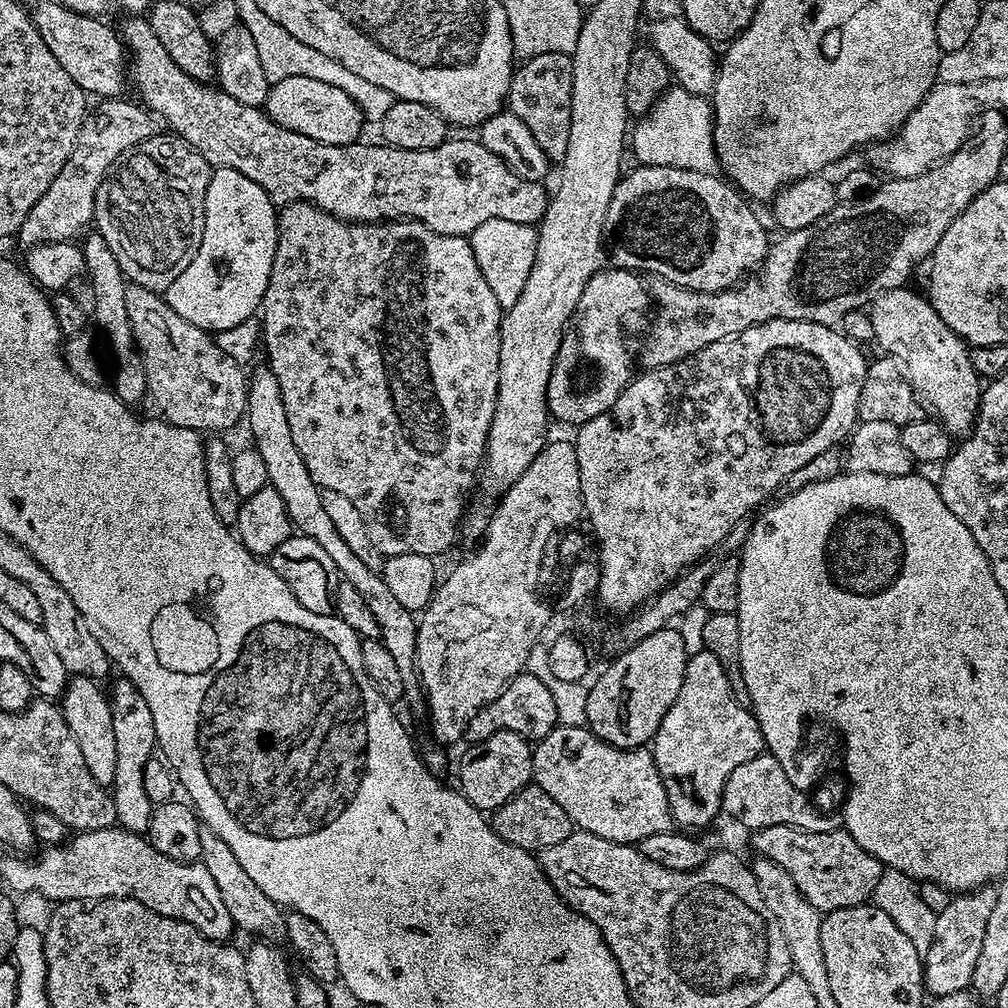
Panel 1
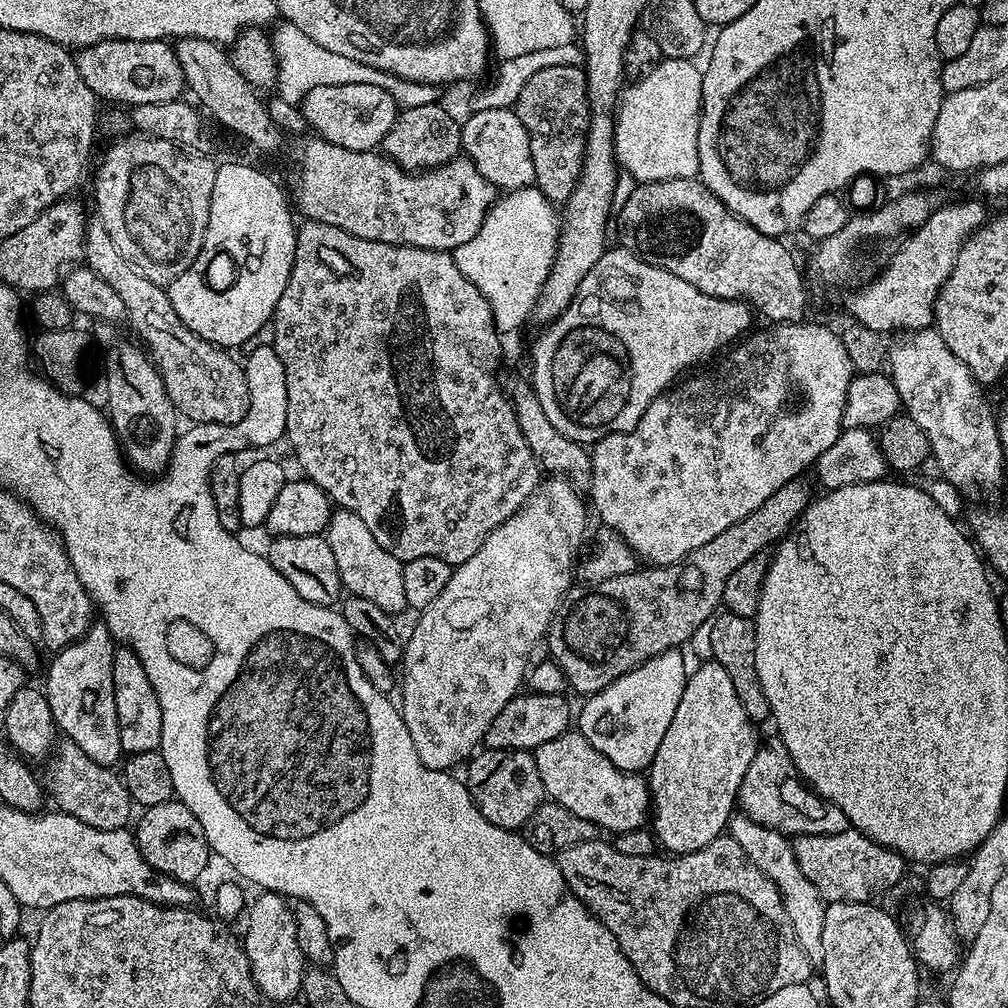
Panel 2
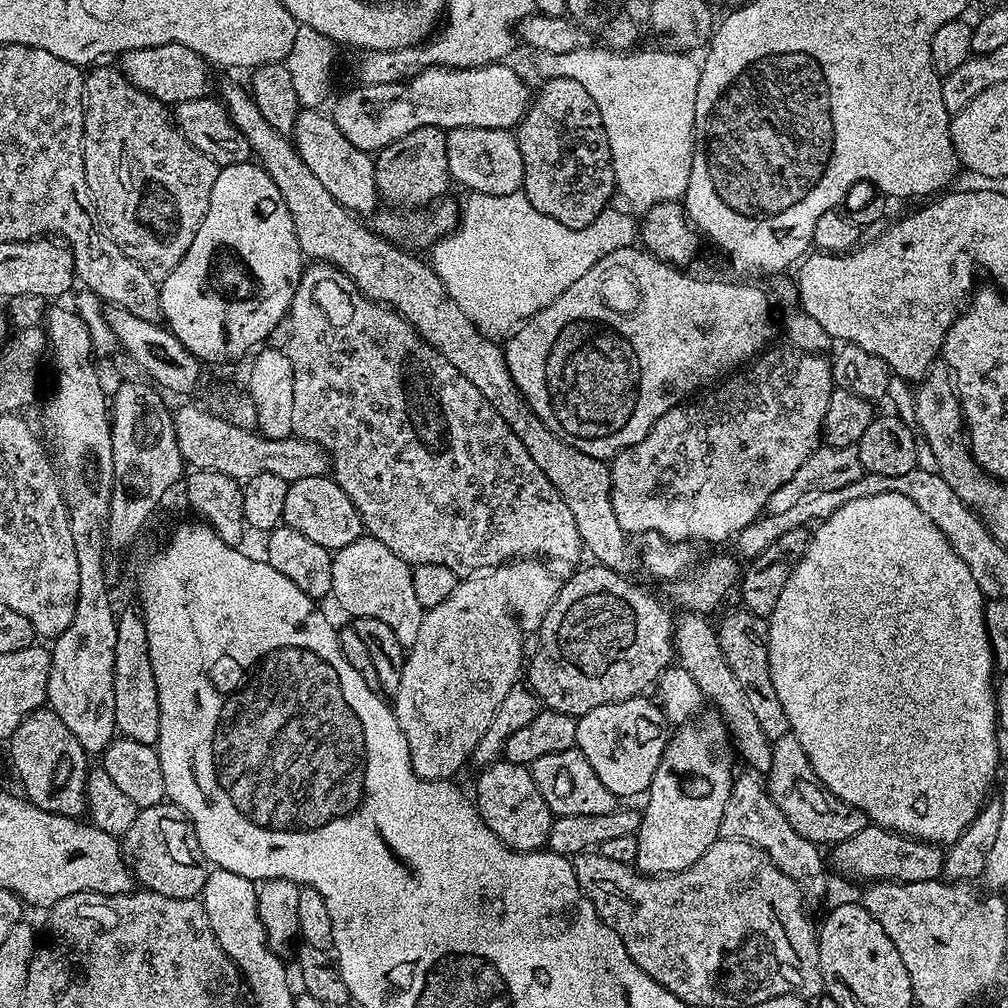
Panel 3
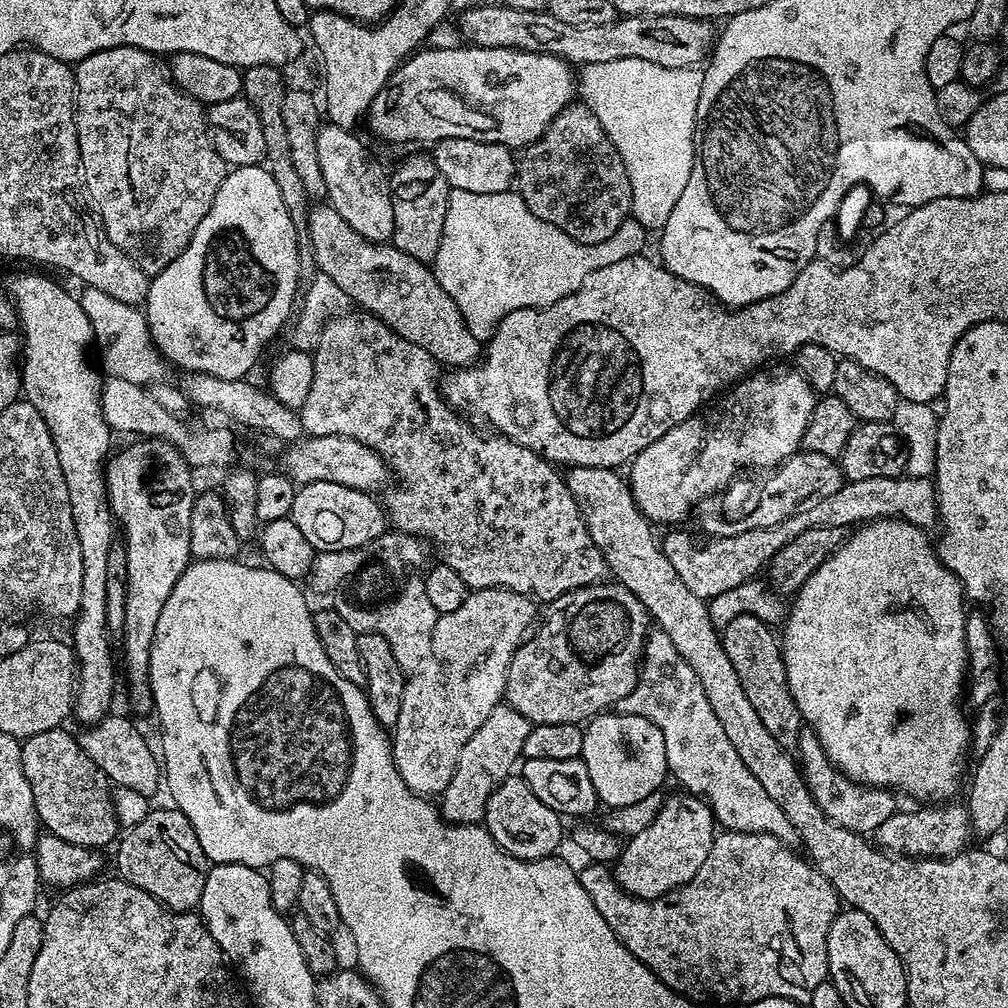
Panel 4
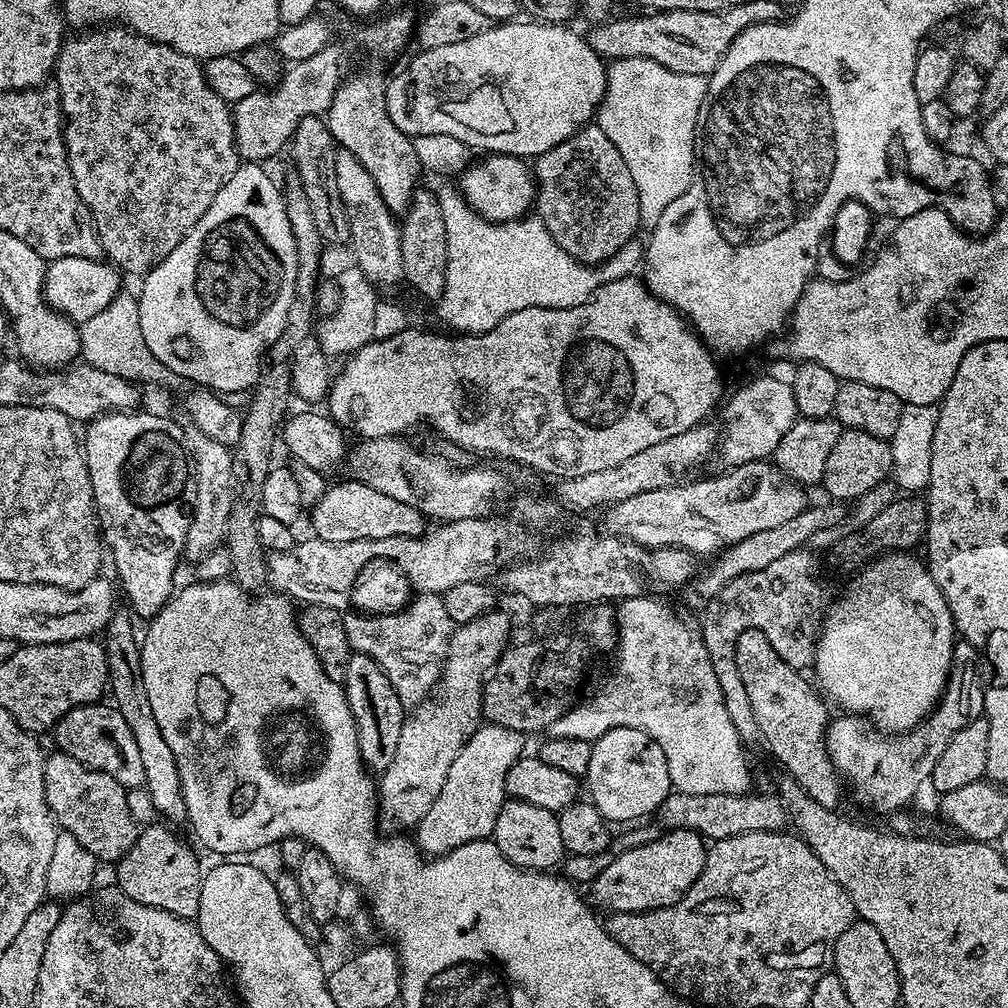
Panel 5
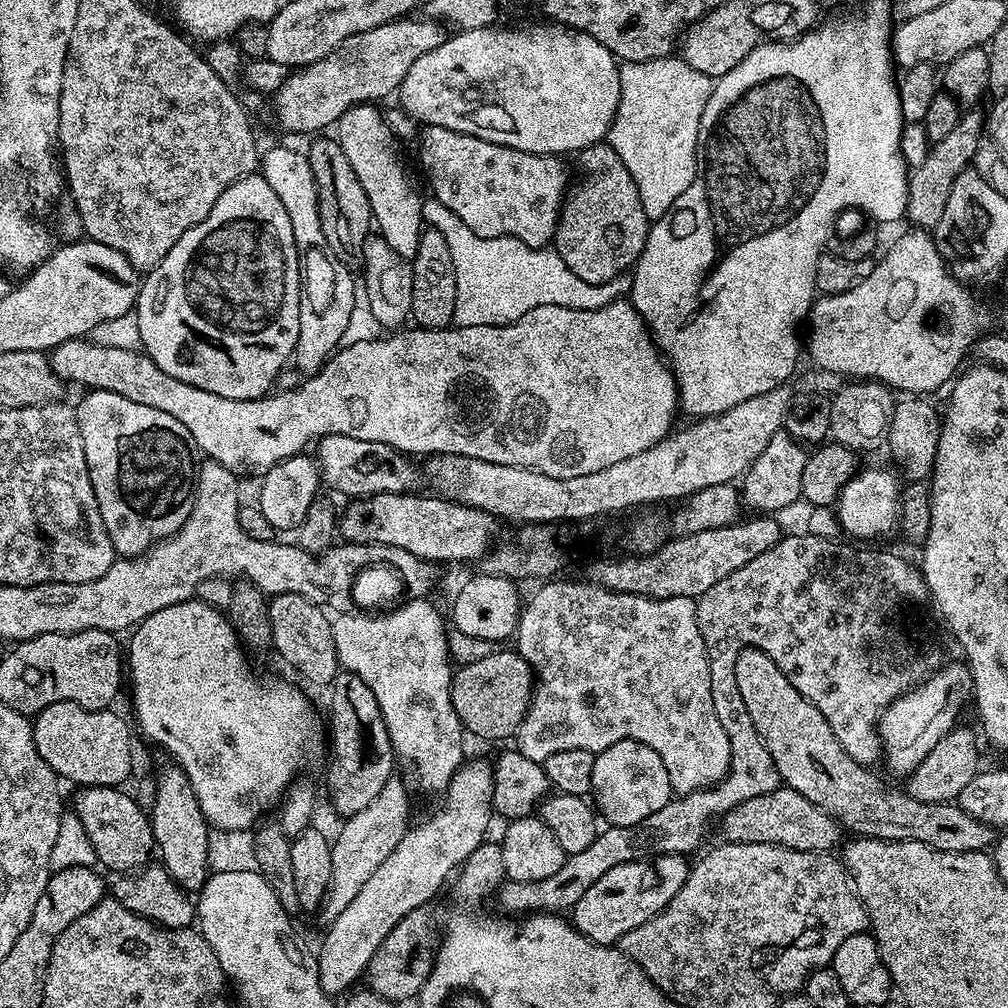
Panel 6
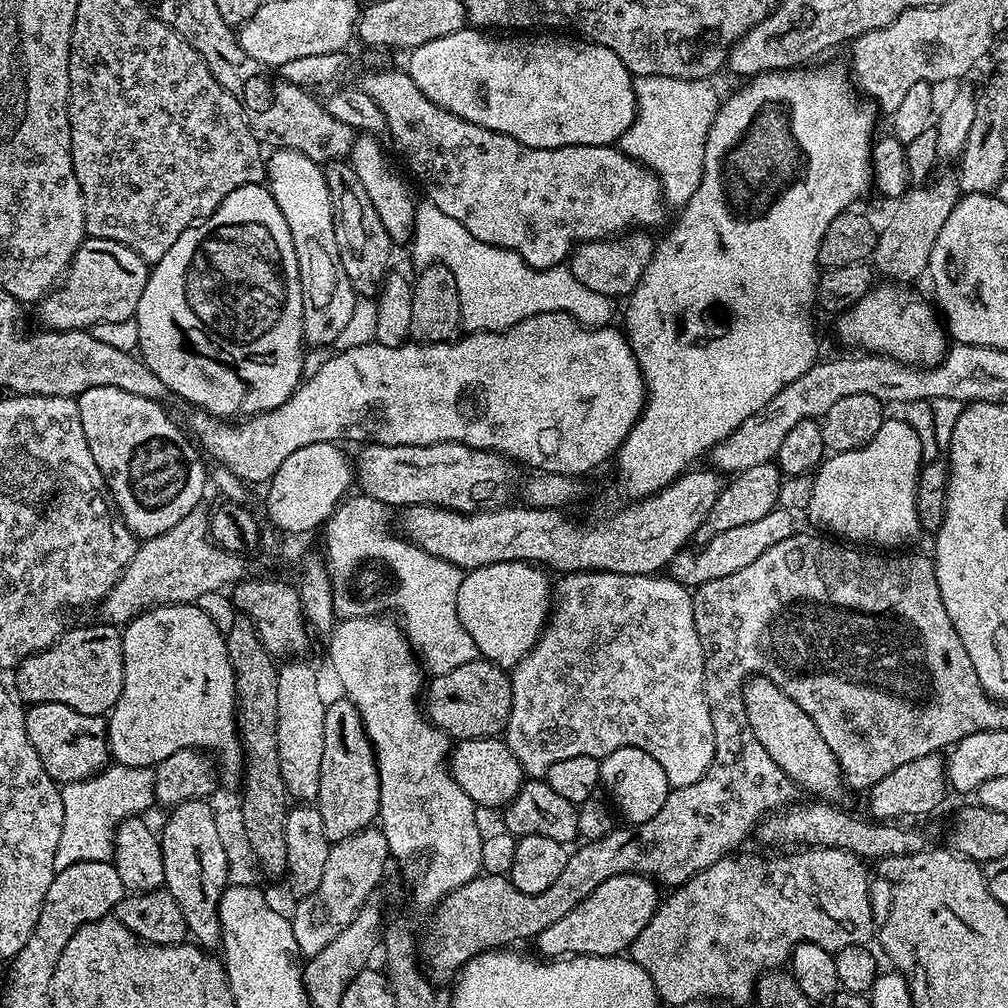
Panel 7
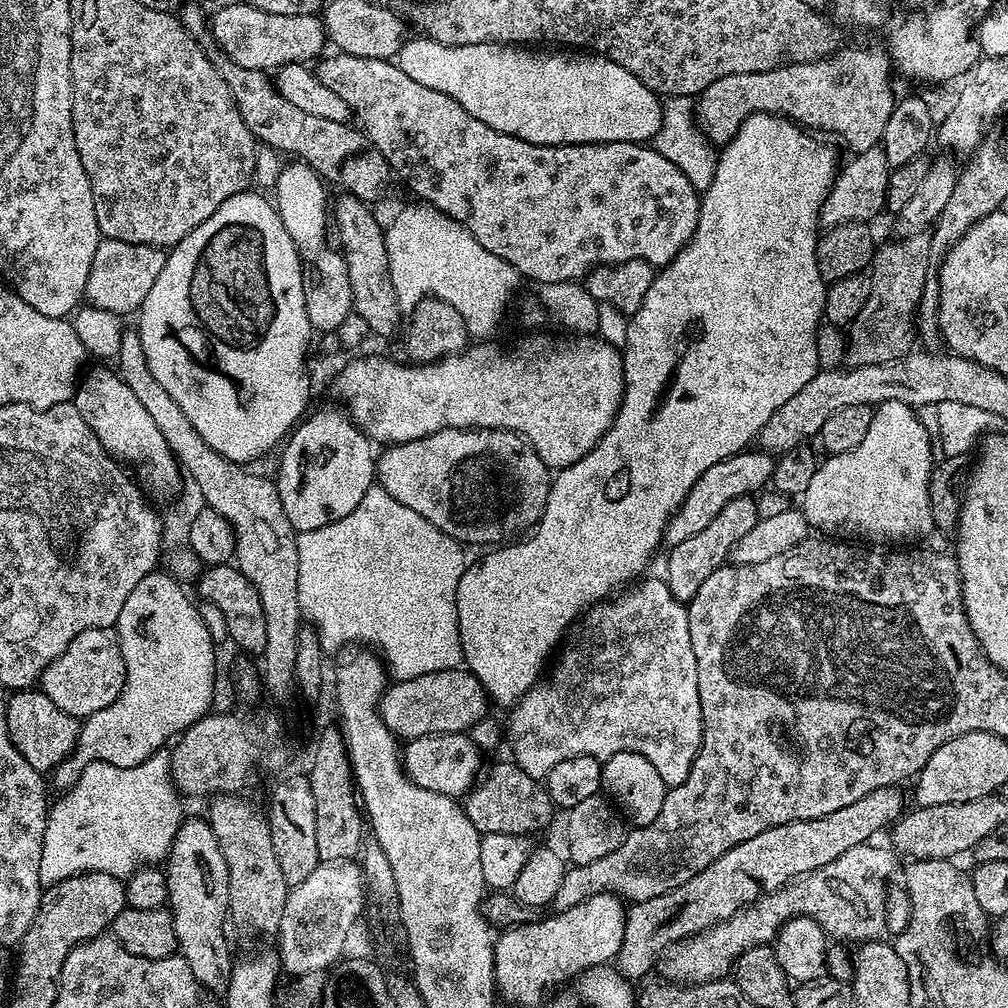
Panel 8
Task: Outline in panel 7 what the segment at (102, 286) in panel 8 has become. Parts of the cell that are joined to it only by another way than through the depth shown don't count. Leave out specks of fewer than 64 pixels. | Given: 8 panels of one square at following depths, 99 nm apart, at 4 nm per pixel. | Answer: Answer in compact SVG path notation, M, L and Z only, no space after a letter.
M86 238L78 246L74 258L68 264L66 279L39 301L40 320L44 323L41 325L54 332L65 332L66 330L91 330L95 324L102 322L122 322L133 319L138 310L138 302L142 299L142 290L146 290L149 271L150 265L141 256L134 254L134 250L113 240Z

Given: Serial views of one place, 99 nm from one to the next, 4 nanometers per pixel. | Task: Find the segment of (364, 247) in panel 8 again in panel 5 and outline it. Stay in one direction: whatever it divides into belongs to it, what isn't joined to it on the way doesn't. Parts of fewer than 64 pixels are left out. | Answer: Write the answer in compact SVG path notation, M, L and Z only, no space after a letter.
M307 116L298 122L298 130L294 130L290 141L292 164L299 174L302 188L306 190L307 200L310 201L311 213L314 214L315 225L321 238L329 245L347 245L351 238L350 218L343 204L341 191L338 190L336 139L330 134L327 119L319 116Z

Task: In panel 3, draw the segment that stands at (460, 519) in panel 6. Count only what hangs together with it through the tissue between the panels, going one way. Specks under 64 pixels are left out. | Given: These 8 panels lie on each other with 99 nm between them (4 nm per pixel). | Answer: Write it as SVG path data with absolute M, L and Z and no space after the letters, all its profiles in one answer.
M331 475L291 481L286 490L283 523L298 530L298 534L306 534L310 542L318 542L318 546L329 550L348 546L365 535L364 523L358 510L354 510L354 502L346 498L346 490L342 490L342 486L338 486Z

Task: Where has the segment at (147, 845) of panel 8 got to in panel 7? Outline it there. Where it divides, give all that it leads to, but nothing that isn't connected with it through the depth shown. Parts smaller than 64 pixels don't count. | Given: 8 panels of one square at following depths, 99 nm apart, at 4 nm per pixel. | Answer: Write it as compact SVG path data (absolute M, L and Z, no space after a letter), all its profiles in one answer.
M113 763L85 780L75 780L61 787L62 794L62 836L58 838L58 850L54 854L54 866L59 870L74 866L74 862L91 860L111 861L112 839L116 836L116 825L129 816L140 816L154 804L155 774L151 767L131 768L125 764Z

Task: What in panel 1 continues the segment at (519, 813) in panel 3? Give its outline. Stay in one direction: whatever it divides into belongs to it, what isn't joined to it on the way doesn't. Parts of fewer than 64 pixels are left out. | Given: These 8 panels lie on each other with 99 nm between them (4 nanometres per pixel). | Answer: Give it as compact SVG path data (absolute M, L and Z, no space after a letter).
M517 732L492 734L490 738L471 745L467 750L469 752L460 760L458 790L481 812L495 812L497 808L510 802L510 798L514 798L514 794L522 791L527 784L533 783L533 745Z

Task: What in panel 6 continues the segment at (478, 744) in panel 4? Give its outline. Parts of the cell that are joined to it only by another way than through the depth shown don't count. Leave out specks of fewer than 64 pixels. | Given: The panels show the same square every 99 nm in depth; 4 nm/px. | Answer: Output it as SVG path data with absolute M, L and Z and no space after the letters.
M472 760L460 765L457 772L452 775L446 791L443 793L444 808L440 808L433 814L429 820L424 820L421 824L413 823L409 827L407 834L394 846L394 851L386 857L386 862L370 874L370 878L358 890L358 895L352 899L350 906L338 914L328 925L328 933L324 936L324 945L321 946L320 952L316 956L316 965L318 966L318 978L322 990L329 996L339 997L339 992L347 993L353 987L352 983L356 979L363 977L368 969L370 958L382 946L382 938L402 922L410 910L431 905L432 899L440 892L440 887L449 880L450 877L478 850L478 846L485 843L488 827L494 821L494 809L492 807L492 795L494 794L494 778L492 777L492 764L484 760Z

